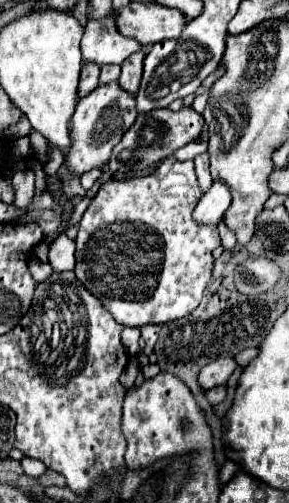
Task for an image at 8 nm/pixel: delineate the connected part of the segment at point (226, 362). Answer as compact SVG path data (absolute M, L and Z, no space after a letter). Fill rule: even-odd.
M218 357L218 361L212 361L210 365L206 365L200 375L198 375L198 383L204 389L212 389L216 385L226 385L226 381L230 379L230 375L236 369L236 361L232 357Z

